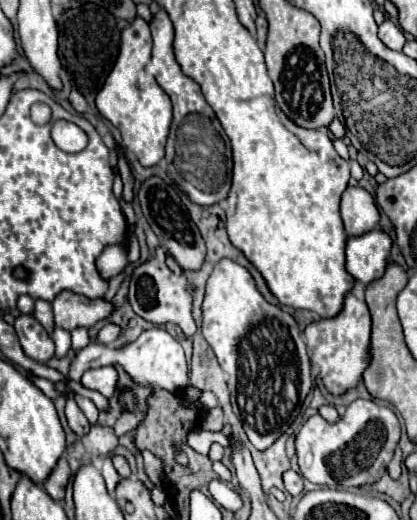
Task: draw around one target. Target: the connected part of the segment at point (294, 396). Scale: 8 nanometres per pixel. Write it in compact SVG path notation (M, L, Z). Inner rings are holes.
M222 259L214 267L206 283L202 311L202 333L228 375L234 413L250 443L264 451L288 431L312 389L310 357L302 333L294 317L266 303L252 275L230 259Z

